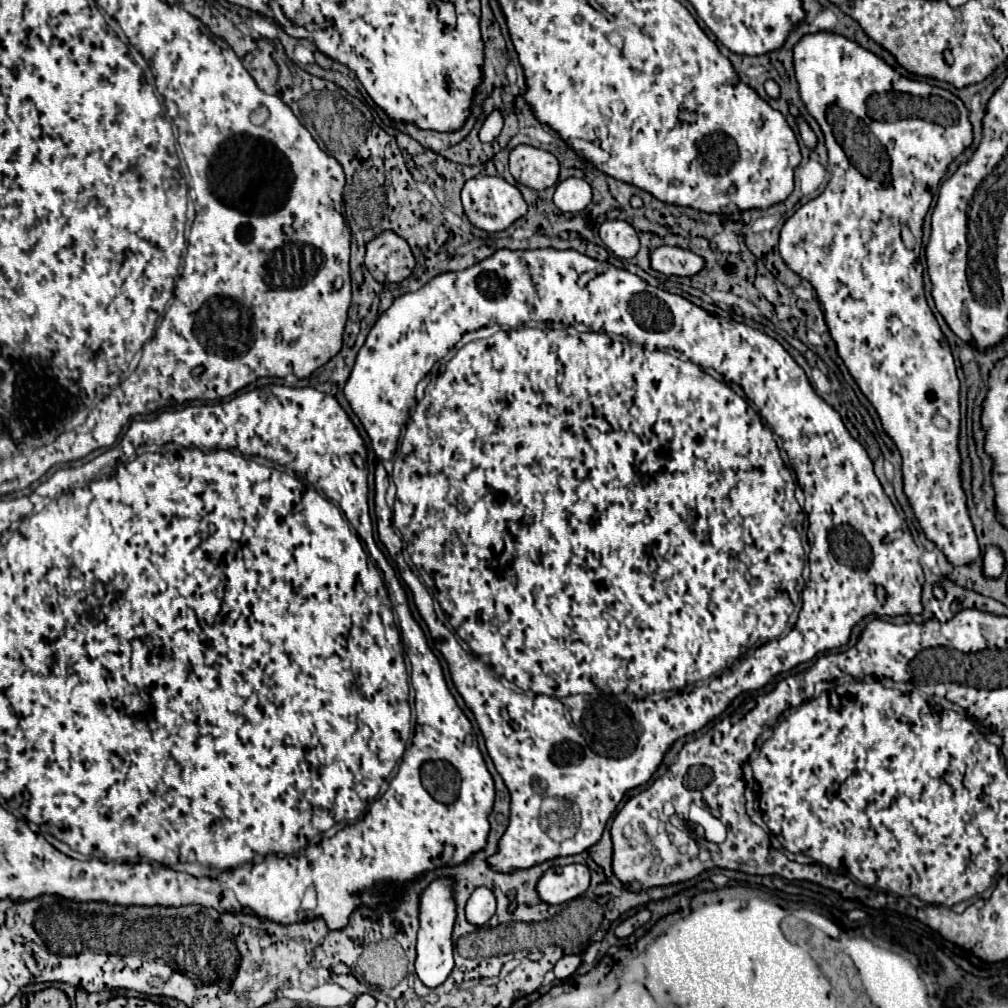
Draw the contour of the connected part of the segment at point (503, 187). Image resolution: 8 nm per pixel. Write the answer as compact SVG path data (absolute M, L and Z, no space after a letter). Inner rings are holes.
M478 176L464 184L462 188L462 206L468 216L468 220L486 232L500 232L506 230L510 224L514 224L518 218L526 214L526 202L520 194L520 190L512 184L508 184L504 178L496 176Z

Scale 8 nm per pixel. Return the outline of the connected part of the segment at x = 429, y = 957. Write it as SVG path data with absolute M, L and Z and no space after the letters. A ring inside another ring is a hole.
M438 876L432 880L424 892L420 894L420 906L418 906L418 956L416 956L416 974L418 978L430 986L440 986L448 974L454 968L452 958L452 926L456 920L456 902L454 902L454 878Z

